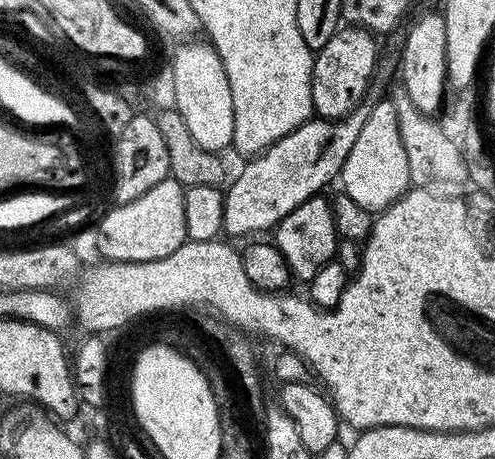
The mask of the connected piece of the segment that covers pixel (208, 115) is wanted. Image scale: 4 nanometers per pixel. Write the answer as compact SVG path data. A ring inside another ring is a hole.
M184 41L172 55L170 70L174 77L177 97L175 110L186 121L186 129L202 149L224 153L232 147L234 137L234 101L230 97L230 81L220 60L220 54L211 42Z

